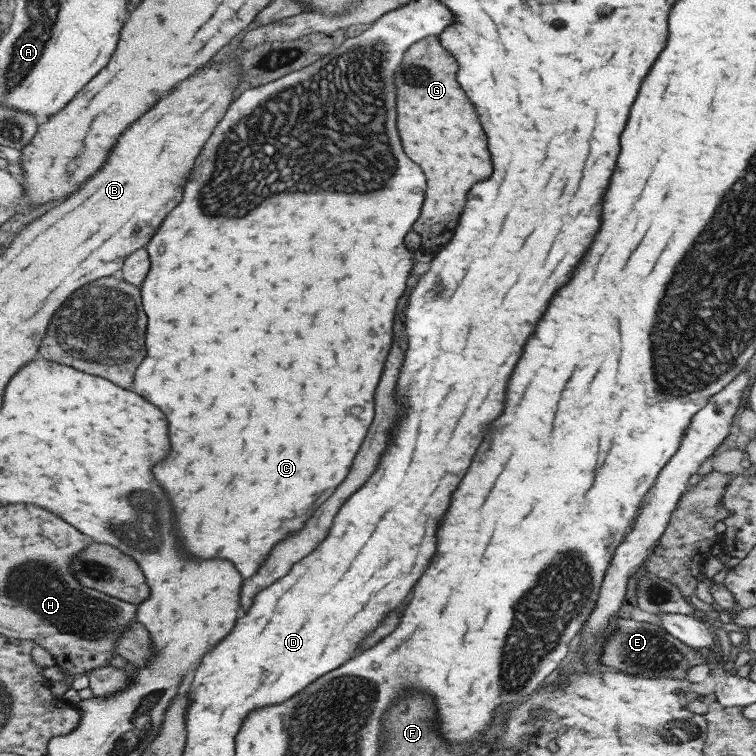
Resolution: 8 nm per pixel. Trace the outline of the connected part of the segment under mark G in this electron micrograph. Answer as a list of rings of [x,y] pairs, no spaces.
[[[427,36],[413,44],[401,64],[405,68],[401,68],[401,76],[397,76],[397,88],[401,88],[399,130],[405,144],[405,152],[409,152],[409,156],[413,156],[413,160],[417,160],[421,168],[425,168],[426,177],[429,178],[429,196],[426,194],[424,210],[412,231],[421,234],[424,251],[436,254],[448,246],[456,234],[460,218],[470,200],[469,190],[474,188],[477,182],[485,182],[493,174],[493,153],[489,154],[489,136],[485,136],[483,132],[479,114],[458,80],[459,61],[449,49],[441,45],[440,37]]]

